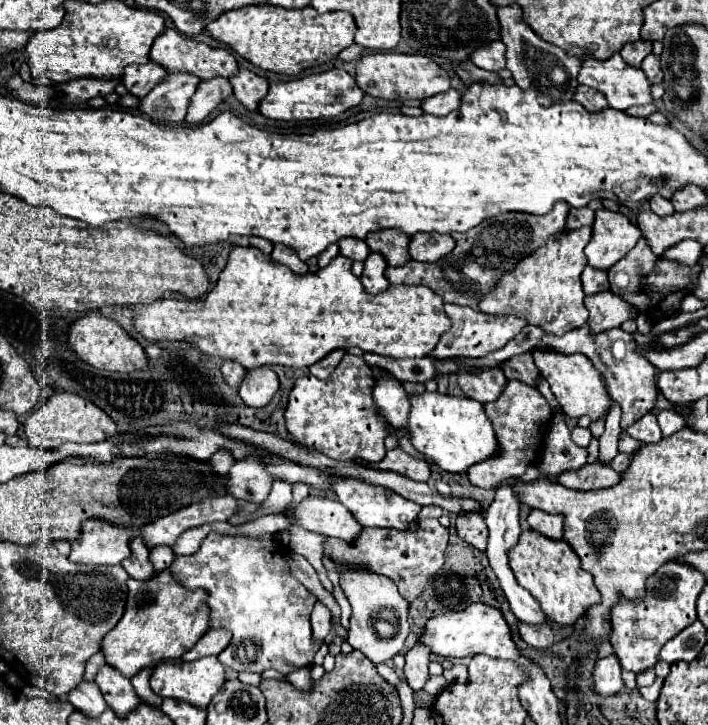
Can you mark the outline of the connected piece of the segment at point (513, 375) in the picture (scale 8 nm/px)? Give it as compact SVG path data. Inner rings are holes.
M521 353L521 355L515 355L507 361L503 361L499 365L499 369L505 373L507 379L519 379L519 381L527 381L529 385L535 387L535 379L539 375L535 363L533 363L533 357L531 353Z

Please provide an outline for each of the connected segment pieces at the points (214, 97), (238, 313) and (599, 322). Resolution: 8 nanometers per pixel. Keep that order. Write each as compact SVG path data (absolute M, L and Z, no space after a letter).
M211 77L207 81L201 81L197 87L195 97L191 99L189 111L185 121L187 123L201 123L223 99L227 99L233 93L231 83L223 77Z
M251 245L231 247L227 265L205 299L157 299L149 305L129 305L127 309L133 313L133 327L147 341L187 341L211 357L239 361L249 371L267 365L303 369L321 361L333 349L347 347L361 347L363 351L393 359L425 357L431 355L441 333L451 325L443 313L443 299L431 293L427 285L391 285L379 295L369 295L359 277L353 275L351 261L343 255L337 255L317 273L297 275Z
M611 291L587 295L585 307L589 311L587 325L593 333L619 327L623 321L635 319L639 315L639 311L631 303L627 303L621 295L615 295Z

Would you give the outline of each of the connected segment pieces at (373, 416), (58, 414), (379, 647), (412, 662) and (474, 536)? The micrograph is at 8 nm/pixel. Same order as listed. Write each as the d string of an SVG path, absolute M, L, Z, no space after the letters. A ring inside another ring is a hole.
M345 355L331 377L325 381L317 379L315 375L297 379L285 409L285 423L295 437L293 441L321 451L337 461L351 461L361 457L371 463L379 463L385 457L383 441L387 431L385 419L371 399L373 383L375 379L371 367L365 365L363 357L355 355Z
M55 393L45 405L31 413L25 421L25 435L31 447L55 449L63 443L97 443L117 435L117 423L95 403L83 399L77 393Z
M355 571L343 573L339 583L353 607L349 621L349 637L347 637L349 645L353 649L359 649L375 665L389 661L395 653L401 653L403 643L409 635L409 621L407 621L409 605L399 595L397 585L387 577L371 573L355 573Z
M415 641L415 645L405 653L405 677L413 691L421 691L429 677L429 655L431 649L427 649L427 645L419 641Z
M461 513L457 517L457 535L477 549L487 547L487 525L481 513Z

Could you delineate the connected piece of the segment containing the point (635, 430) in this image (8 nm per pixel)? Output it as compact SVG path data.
M655 413L643 415L639 421L635 421L635 425L631 425L627 429L627 433L641 443L661 441L661 429L659 429L659 423L657 423L657 415Z

